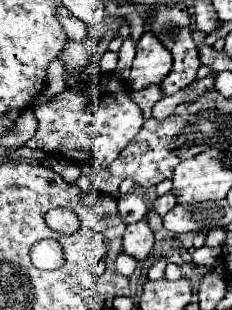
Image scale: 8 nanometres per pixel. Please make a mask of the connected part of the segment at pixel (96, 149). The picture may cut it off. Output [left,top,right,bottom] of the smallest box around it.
[26,78,144,166]

